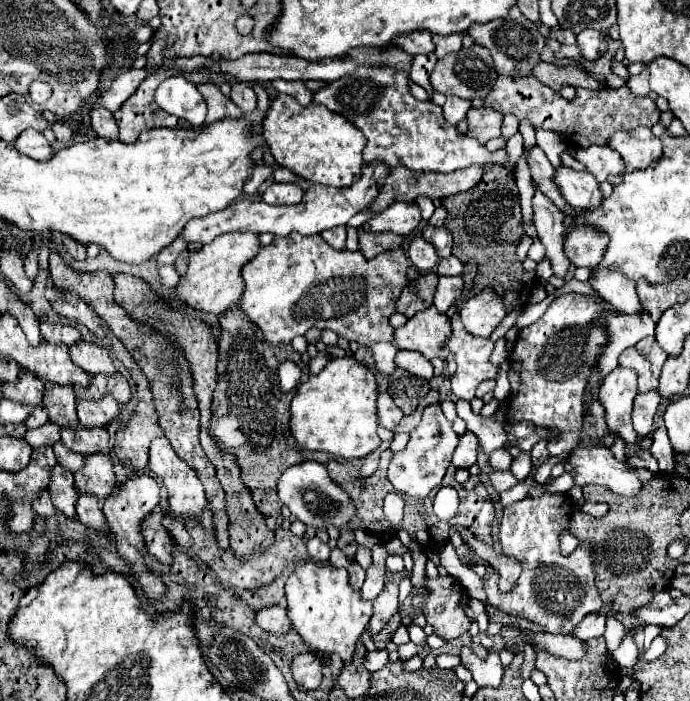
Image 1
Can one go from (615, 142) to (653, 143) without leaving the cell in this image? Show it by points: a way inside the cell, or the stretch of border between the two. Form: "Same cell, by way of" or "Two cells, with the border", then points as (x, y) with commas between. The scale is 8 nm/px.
Same cell, by way of (617, 144)

